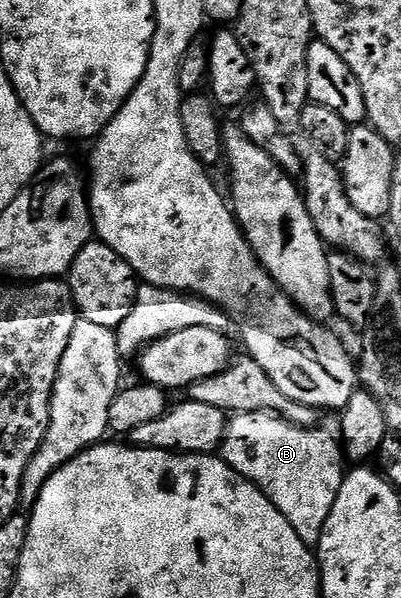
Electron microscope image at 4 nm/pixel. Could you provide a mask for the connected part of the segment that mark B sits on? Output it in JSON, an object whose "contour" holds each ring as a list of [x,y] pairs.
{"contour":[[[237,414],[228,421],[227,435],[223,437],[221,447],[223,461],[252,482],[273,503],[277,512],[281,512],[281,516],[293,524],[293,532],[297,532],[297,536],[301,536],[301,540],[312,548],[319,545],[325,520],[329,520],[329,512],[333,512],[333,500],[337,500],[337,492],[341,492],[345,477],[345,455],[340,439],[323,429],[303,430],[274,414]]]}

